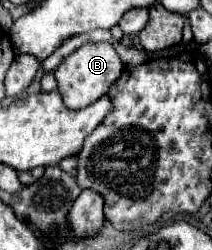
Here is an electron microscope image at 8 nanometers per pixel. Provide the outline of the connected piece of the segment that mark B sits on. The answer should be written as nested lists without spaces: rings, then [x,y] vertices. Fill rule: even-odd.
[[[87,42],[75,52],[71,52],[63,62],[55,68],[55,80],[57,90],[61,92],[67,108],[83,108],[99,100],[103,94],[107,94],[107,88],[115,84],[115,80],[123,72],[123,62],[119,60],[119,54],[111,42]]]

